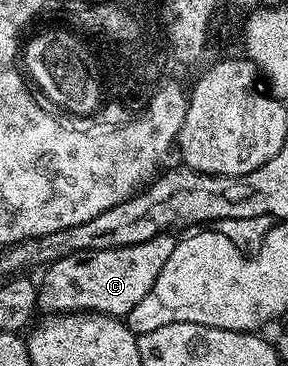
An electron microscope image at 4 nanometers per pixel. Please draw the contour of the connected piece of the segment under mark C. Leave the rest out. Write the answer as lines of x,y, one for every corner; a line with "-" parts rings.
172,235
156,236
147,242
139,242
139,246
123,246
99,250
98,252
76,252
67,258
59,258
54,264
44,269
45,277
39,280
37,308
45,314
58,312
101,312
104,316
128,317
129,311
143,298
147,298
147,290
155,286
155,278
163,271
167,258
171,258
171,250
175,250
177,240

